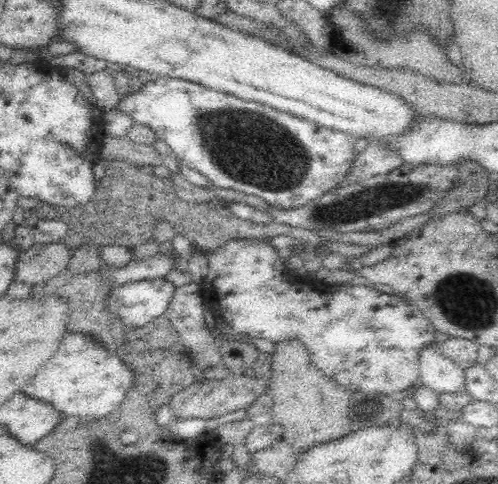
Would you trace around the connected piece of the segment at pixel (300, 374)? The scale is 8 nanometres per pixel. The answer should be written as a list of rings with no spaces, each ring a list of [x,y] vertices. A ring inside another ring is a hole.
[[[294,337],[275,343],[275,352],[271,353],[270,364],[267,386],[272,399],[273,422],[282,430],[282,439],[290,442],[296,455],[306,452],[314,443],[326,442],[350,434],[351,419],[348,416],[348,407],[351,404],[351,391],[336,383],[332,377],[312,364],[310,352],[303,341]]]

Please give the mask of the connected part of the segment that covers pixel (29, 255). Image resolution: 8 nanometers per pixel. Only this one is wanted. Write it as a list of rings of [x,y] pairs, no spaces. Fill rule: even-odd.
[[[38,244],[22,251],[16,259],[13,282],[23,282],[30,287],[44,282],[67,268],[72,250],[65,244]]]

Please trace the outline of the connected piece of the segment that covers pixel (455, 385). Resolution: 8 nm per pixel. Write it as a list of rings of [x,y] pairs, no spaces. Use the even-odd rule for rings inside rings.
[[[428,343],[420,349],[418,384],[431,388],[434,392],[462,392],[464,369],[442,354],[441,348]]]

